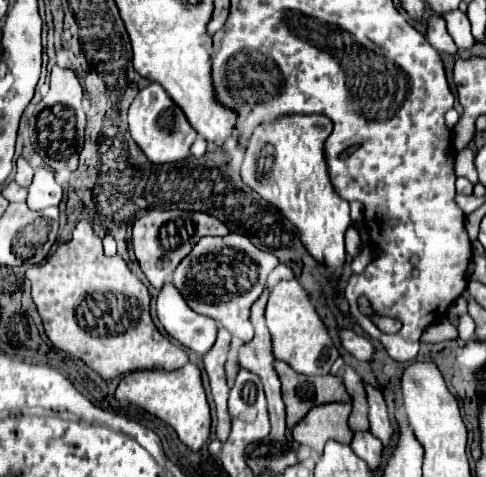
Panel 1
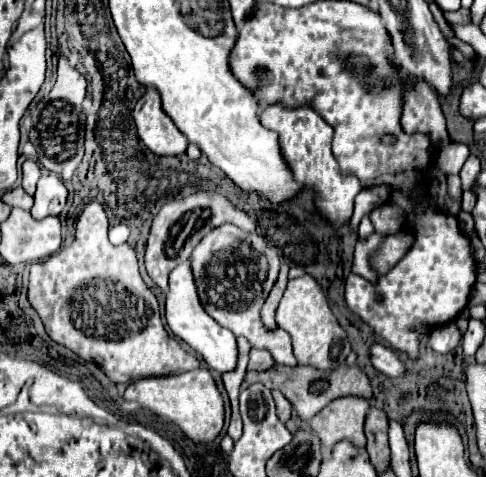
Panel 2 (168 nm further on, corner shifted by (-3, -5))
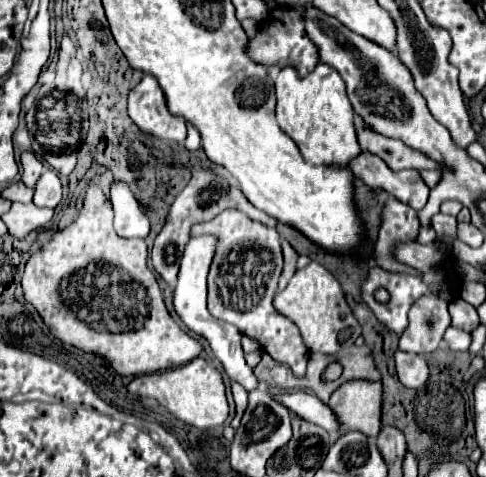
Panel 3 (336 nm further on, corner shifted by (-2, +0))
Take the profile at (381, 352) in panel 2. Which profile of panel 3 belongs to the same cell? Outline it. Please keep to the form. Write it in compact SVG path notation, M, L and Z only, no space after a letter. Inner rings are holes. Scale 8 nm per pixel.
M397 351L395 353L395 367L397 367L399 381L409 389L417 389L417 387L425 385L425 381L429 379L427 361L421 355Z

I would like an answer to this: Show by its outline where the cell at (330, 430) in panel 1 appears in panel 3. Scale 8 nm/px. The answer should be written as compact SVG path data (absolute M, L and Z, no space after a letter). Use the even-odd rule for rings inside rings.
M367 379L343 383L329 399L329 407L341 419L341 433L345 433L345 429L353 429L369 437L377 437L381 431L381 405L381 381Z

